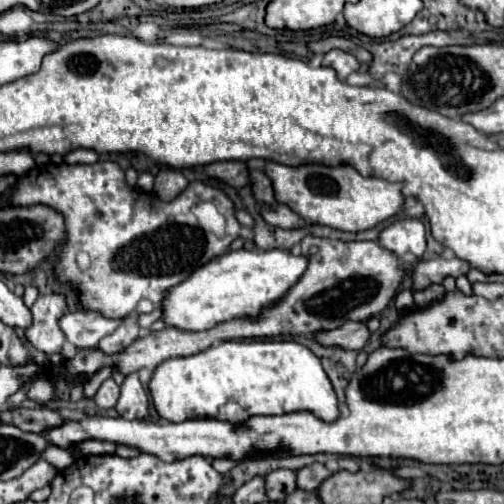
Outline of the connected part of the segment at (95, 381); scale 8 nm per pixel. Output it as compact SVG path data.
M105 367L93 375L88 382L84 384L84 397L93 398L101 383L105 381L105 379L110 378L113 372L113 368Z

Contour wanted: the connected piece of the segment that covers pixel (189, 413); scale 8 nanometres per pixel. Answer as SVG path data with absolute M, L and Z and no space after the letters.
M223 341L189 357L167 359L153 371L149 391L157 413L173 423L195 417L241 423L251 415L283 415L293 411L311 411L323 421L339 417L337 397L321 361L297 341Z

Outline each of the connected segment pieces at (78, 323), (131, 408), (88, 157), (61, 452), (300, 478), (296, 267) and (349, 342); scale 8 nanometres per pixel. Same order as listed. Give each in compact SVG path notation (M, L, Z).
M65 313L59 319L59 327L69 343L75 347L97 347L103 335L109 335L119 325L119 319L105 319L97 313Z
M137 373L127 375L127 379L121 385L121 397L115 405L119 417L123 419L143 419L149 413L149 399L147 393L137 379Z
M75 149L63 157L63 161L69 165L73 165L73 163L85 163L87 165L87 163L95 163L97 159L99 159L99 155L91 149Z
M49 445L49 447L43 451L41 459L47 461L49 465L57 467L60 471L66 469L75 462L73 455L71 455L69 451L65 451L65 449L61 449L61 447L55 447L55 445Z
M313 463L309 467L303 467L297 471L297 483L299 483L299 489L305 489L305 491L317 491L319 485L331 477L331 471L323 465L323 463Z
M239 249L239 251L227 251L225 255L219 255L215 259L211 259L209 263L205 263L203 267L195 269L185 281L181 281L179 285L171 287L165 291L165 297L161 301L161 321L167 327L175 327L187 333L195 333L195 331L203 331L207 327L215 327L215 323L223 323L227 319L233 317L257 317L267 305L279 301L295 283L297 279L303 275L307 267L307 259L301 255L291 255L289 251L279 251L279 249L271 249L271 251L247 251L247 249Z
M345 323L343 327L339 327L339 331L319 331L319 333L315 333L315 339L319 339L319 343L323 343L323 345L335 343L337 347L361 351L369 343L371 331L365 323Z

